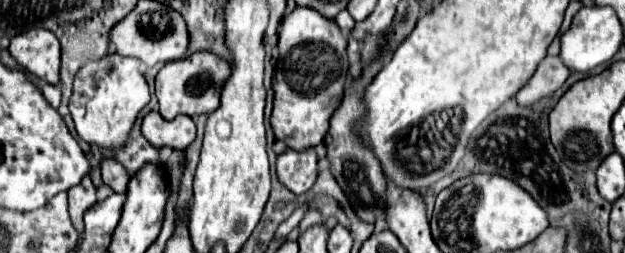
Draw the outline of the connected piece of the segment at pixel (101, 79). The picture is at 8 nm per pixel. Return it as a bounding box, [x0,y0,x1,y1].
[68,52,150,150]

